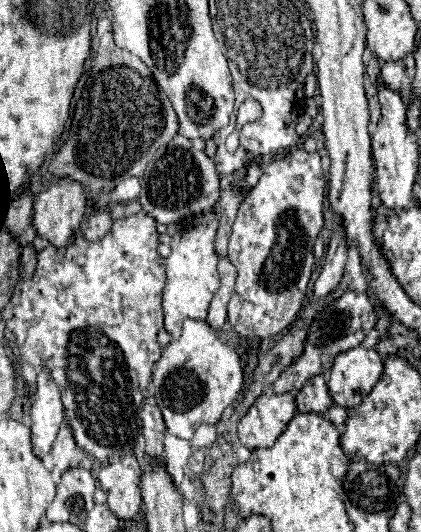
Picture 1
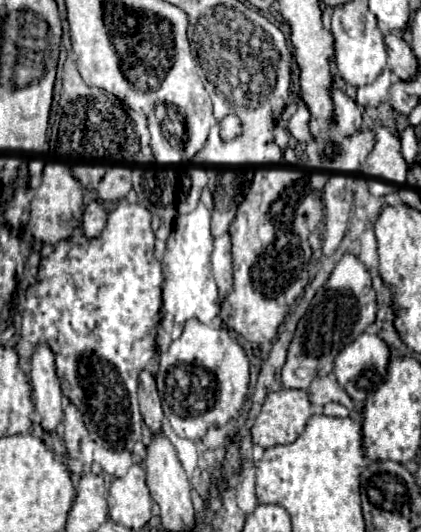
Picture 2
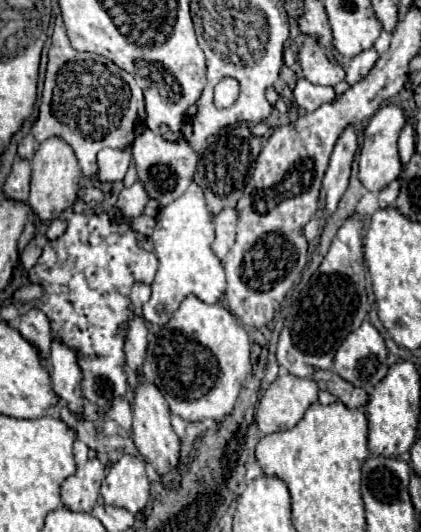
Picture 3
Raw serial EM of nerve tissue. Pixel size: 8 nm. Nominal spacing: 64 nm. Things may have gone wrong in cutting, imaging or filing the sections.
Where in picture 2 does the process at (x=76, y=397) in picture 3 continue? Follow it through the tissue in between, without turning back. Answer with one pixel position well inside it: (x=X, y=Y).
(x=77, y=437)

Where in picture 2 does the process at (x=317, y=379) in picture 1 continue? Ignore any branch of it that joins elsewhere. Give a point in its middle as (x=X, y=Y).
(x=323, y=390)

